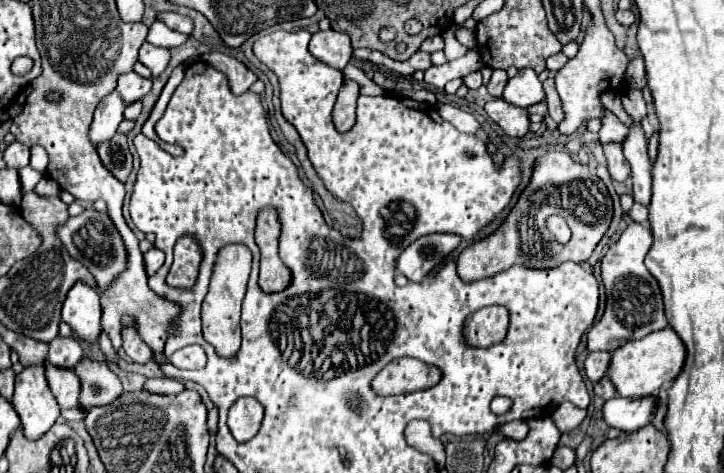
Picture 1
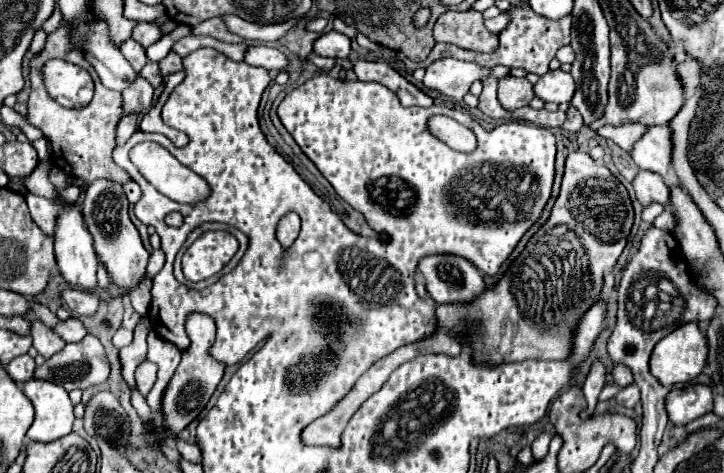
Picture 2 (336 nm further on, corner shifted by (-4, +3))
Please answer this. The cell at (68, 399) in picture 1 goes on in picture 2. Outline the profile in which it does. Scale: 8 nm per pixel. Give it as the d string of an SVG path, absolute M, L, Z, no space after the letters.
M38 319L32 321L30 335L32 335L32 339L34 339L34 347L36 347L38 353L44 355L46 359L52 357L54 353L58 353L58 351L66 345L50 327L46 327L44 323L38 323Z

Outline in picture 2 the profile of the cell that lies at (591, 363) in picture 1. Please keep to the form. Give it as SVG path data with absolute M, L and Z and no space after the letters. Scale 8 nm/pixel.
M616 365L614 371L612 371L612 377L614 377L614 383L620 385L620 387L628 387L630 383L634 383L632 379L632 371L624 365Z

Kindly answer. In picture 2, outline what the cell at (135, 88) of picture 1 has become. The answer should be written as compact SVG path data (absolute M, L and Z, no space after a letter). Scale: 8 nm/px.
M132 37L130 39L126 39L122 45L120 45L120 51L122 51L122 55L128 59L128 63L132 65L132 69L136 71L136 73L140 73L140 69L146 65L146 61L148 61L148 57L146 57L146 53L144 53L144 47L140 47L140 43L136 43Z

